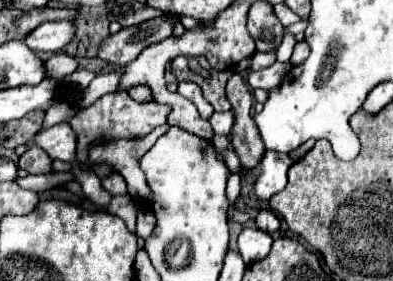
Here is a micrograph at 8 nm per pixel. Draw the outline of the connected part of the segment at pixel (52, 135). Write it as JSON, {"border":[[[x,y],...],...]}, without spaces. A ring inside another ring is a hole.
{"border":[[[60,122],[52,128],[46,128],[42,132],[38,132],[26,144],[16,146],[16,156],[22,156],[28,148],[32,148],[32,144],[40,146],[54,160],[72,162],[76,156],[76,134],[68,122]]]}

